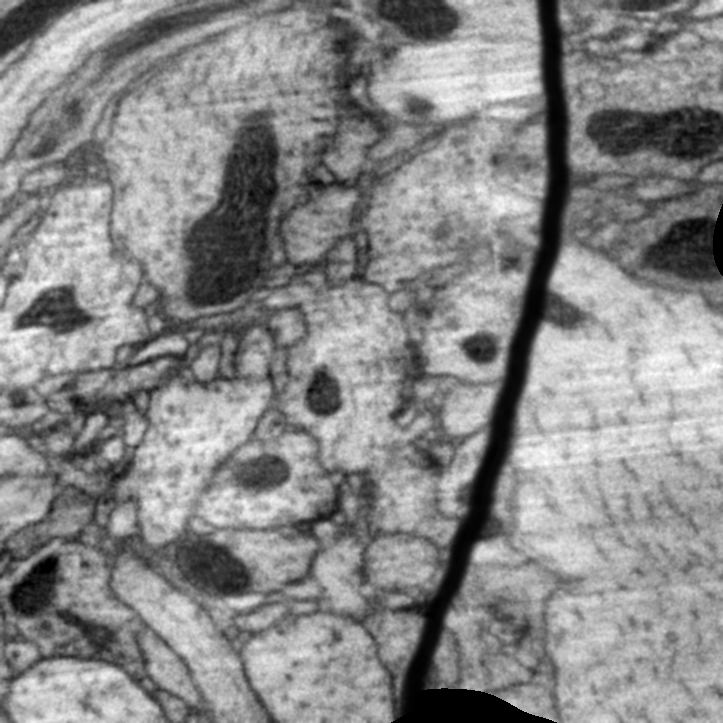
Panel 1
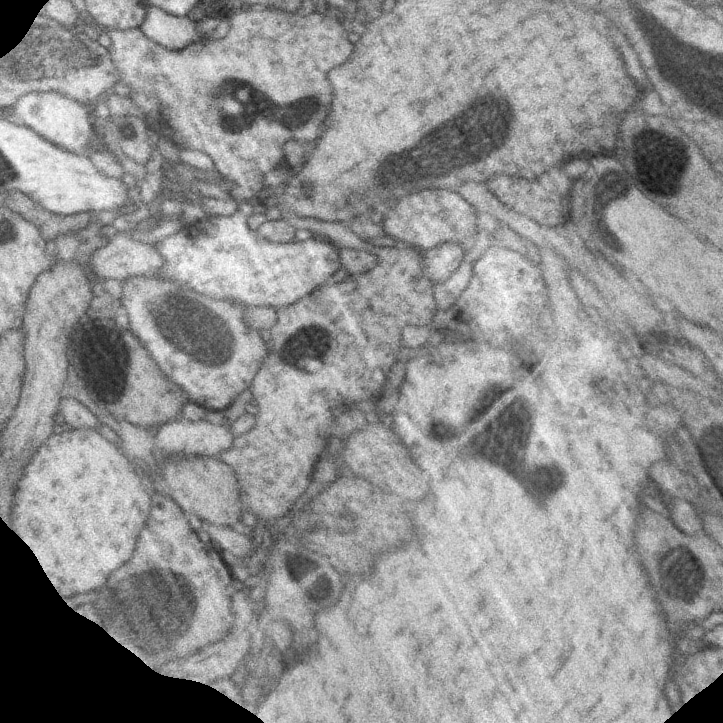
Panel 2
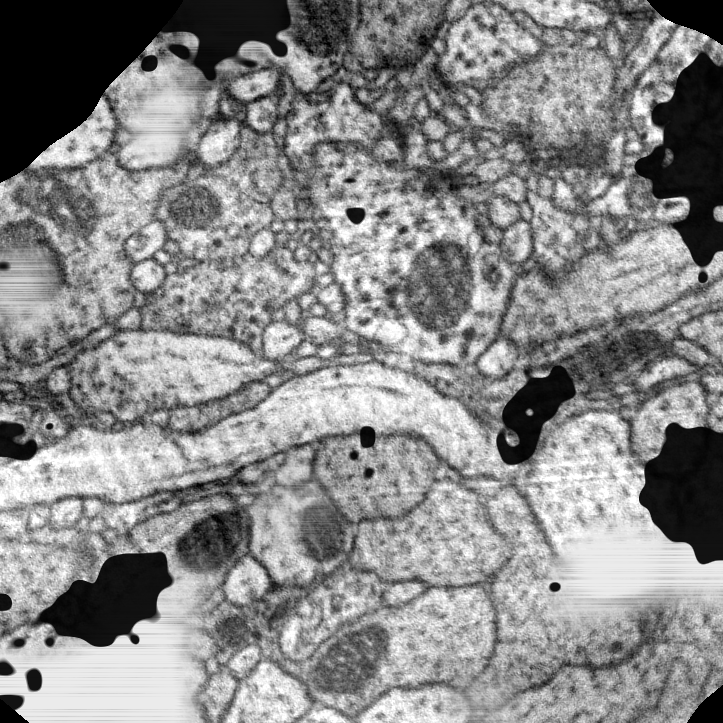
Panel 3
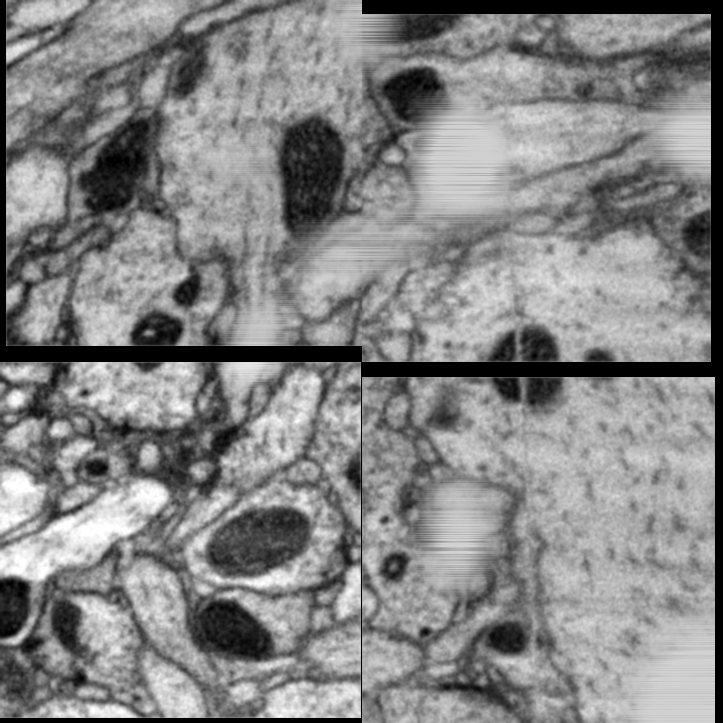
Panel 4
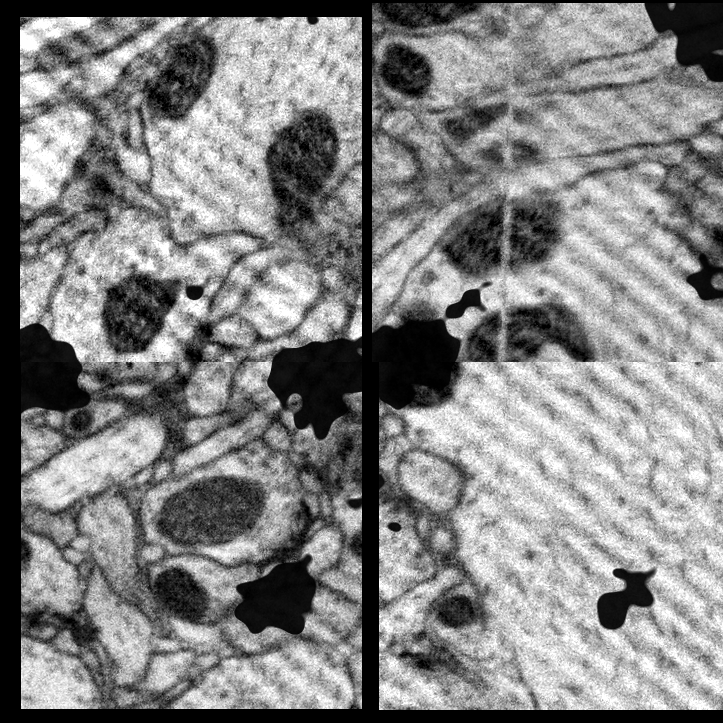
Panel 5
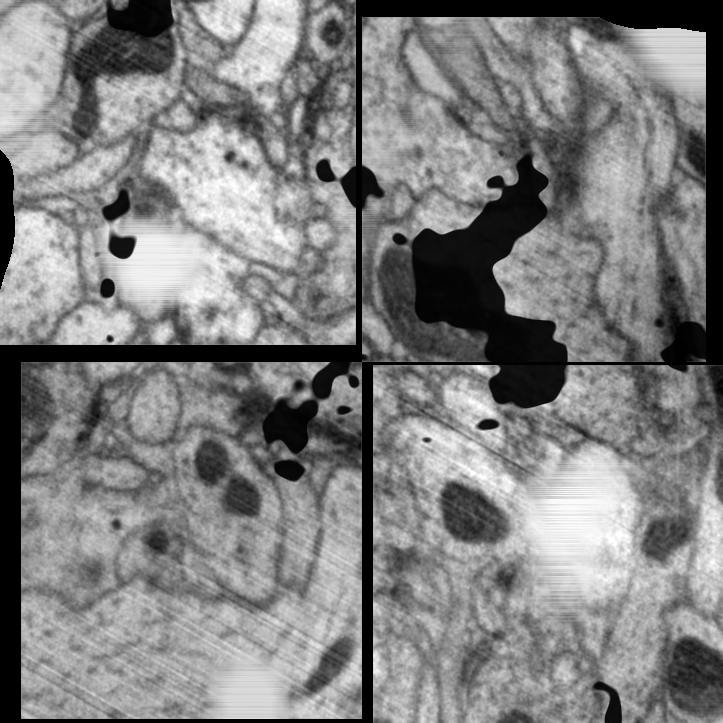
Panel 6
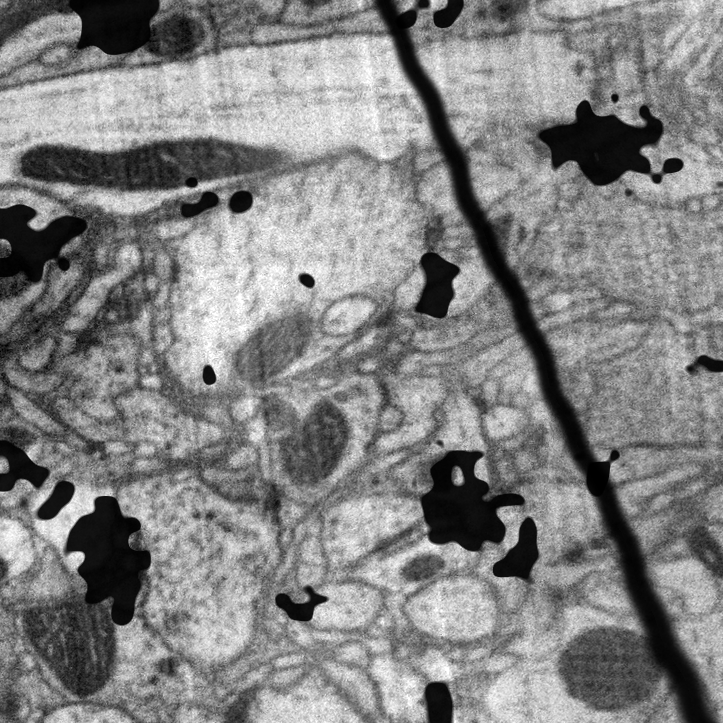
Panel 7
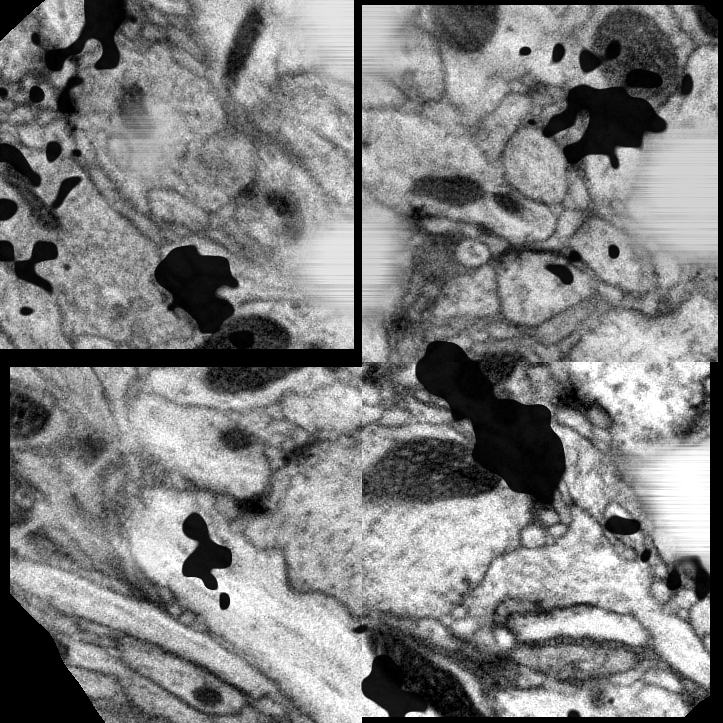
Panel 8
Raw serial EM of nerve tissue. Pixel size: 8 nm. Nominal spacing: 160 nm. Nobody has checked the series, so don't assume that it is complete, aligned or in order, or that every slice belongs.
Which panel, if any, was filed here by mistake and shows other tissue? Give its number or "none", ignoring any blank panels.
3

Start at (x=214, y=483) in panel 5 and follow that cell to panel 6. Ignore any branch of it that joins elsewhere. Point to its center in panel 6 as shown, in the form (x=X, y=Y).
(x=212, y=309)

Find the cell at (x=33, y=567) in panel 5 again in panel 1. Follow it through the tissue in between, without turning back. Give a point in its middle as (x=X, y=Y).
(x=59, y=598)

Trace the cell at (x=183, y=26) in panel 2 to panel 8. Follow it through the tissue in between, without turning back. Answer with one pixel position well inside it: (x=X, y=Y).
(x=579, y=621)

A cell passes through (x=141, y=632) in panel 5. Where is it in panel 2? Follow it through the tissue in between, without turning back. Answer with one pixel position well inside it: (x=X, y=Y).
(x=3, y=378)

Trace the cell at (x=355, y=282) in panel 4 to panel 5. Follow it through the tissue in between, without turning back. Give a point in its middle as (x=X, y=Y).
(x=283, y=293)

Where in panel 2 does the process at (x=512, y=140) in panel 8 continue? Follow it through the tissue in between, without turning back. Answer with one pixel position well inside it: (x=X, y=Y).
(x=207, y=488)

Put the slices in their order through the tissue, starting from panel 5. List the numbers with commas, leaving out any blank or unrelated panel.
5, 4, 2, 1, 6, 8, 7

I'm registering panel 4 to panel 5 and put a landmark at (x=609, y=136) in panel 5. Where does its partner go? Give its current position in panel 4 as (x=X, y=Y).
(x=608, y=138)

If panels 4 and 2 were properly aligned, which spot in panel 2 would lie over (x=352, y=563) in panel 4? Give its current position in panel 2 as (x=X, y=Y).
(x=226, y=403)

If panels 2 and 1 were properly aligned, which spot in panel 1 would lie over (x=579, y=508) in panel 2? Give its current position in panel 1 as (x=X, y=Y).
(x=577, y=281)

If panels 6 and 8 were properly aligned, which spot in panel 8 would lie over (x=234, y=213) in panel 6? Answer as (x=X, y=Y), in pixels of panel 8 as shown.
(x=601, y=364)

